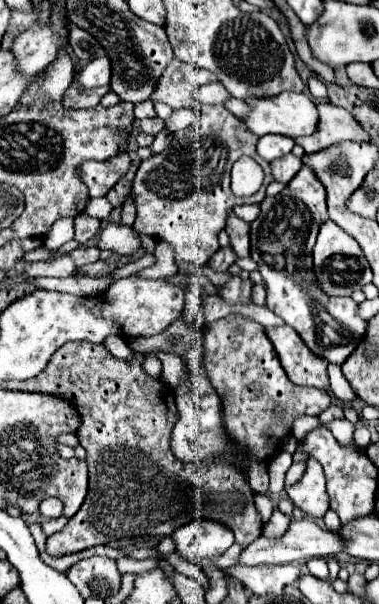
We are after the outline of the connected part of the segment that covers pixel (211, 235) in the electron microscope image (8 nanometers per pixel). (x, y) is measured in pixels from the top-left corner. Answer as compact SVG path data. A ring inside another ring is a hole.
M200 106L196 122L186 130L174 132L174 140L166 152L154 154L140 164L132 182L132 196L136 202L134 228L152 238L170 242L176 252L176 262L206 264L220 248L218 234L226 226L228 210L236 204L262 202L266 186L274 180L270 164L256 154L256 142L258 138L250 134L224 106ZM244 154L264 168L266 178L256 194L236 198L230 190L230 168Z

